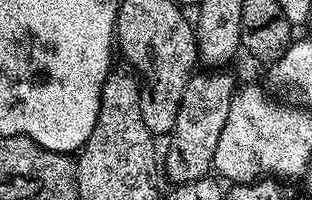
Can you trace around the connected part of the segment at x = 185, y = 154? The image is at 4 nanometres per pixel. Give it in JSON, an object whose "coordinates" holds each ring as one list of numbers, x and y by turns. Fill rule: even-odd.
{"coordinates":[[201,73,191,75,188,85,184,89,184,97,180,101,180,113,176,113,176,125,172,132,174,155,167,157,166,173,164,169,164,175,171,179,171,184,191,183,197,179,207,178,214,166,216,144,220,141,220,133,224,130,224,121,228,121,228,109,232,105,236,82,234,83,234,79,230,75,212,74,216,75,201,75]]}

